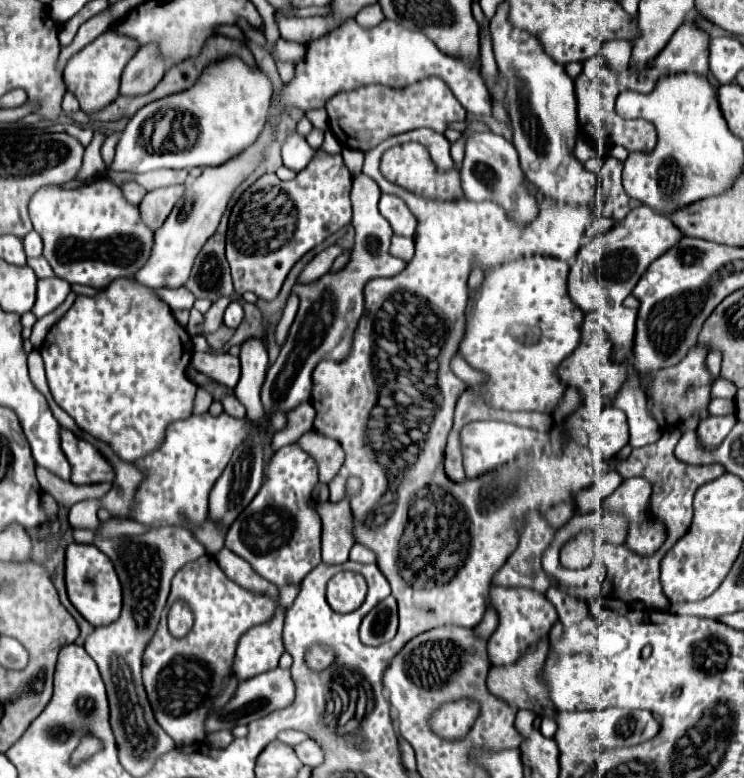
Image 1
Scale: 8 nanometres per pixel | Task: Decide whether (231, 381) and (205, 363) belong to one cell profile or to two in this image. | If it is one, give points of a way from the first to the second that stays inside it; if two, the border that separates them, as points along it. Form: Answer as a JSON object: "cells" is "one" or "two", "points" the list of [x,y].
{"cells":"one","points":[[219,367]]}

